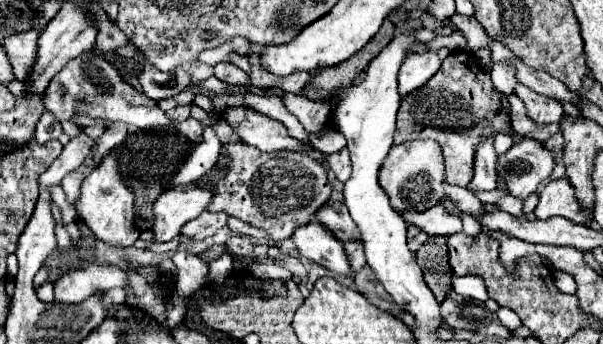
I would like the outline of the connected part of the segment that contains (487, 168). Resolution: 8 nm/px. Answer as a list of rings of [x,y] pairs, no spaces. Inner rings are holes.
[[[481,138],[477,150],[475,150],[475,166],[473,166],[473,178],[471,186],[477,190],[493,190],[497,186],[495,176],[495,148],[491,138]]]

